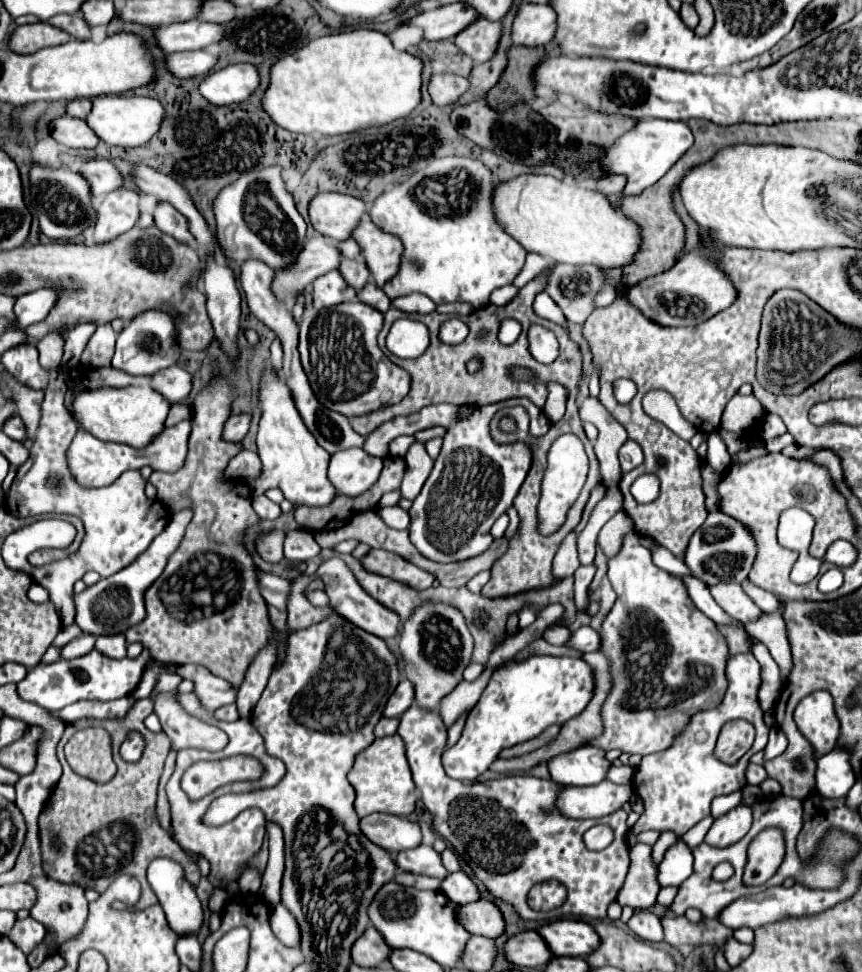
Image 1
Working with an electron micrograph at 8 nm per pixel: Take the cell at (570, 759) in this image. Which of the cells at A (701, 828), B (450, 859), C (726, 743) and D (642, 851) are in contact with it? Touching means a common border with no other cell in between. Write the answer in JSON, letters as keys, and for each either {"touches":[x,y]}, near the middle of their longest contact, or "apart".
{"A":"apart","B":"apart","C":"apart","D":"apart"}

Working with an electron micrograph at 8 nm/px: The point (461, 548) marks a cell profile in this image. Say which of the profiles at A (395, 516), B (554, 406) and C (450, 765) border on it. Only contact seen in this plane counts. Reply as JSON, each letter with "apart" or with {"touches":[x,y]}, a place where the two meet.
{"A":{"touches":[410,520]},"B":{"touches":[546,415]},"C":"apart"}

